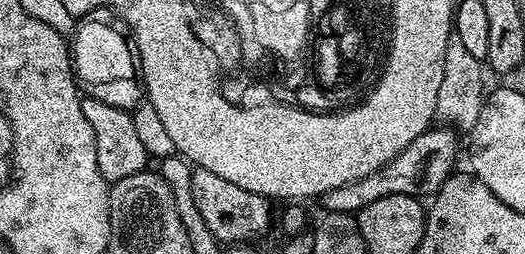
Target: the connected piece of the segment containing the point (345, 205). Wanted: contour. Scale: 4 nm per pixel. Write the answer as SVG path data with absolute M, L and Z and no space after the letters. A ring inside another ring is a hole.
M441 124L436 128L424 130L417 139L403 152L399 152L385 166L369 176L359 180L351 180L351 184L343 184L339 188L331 188L331 192L322 194L320 205L326 206L330 214L356 215L358 210L367 208L374 200L383 200L383 196L396 194L412 194L414 196L432 196L440 190L449 175L454 173L457 162L457 138L448 125ZM453 133L453 134L452 134ZM426 194L426 195L425 195Z

